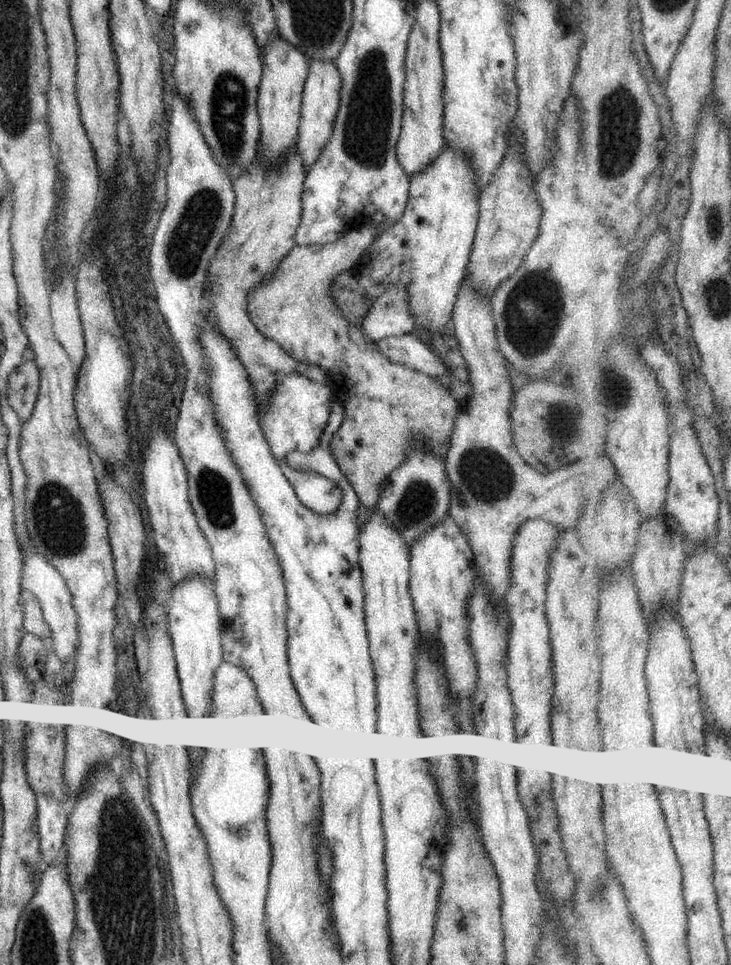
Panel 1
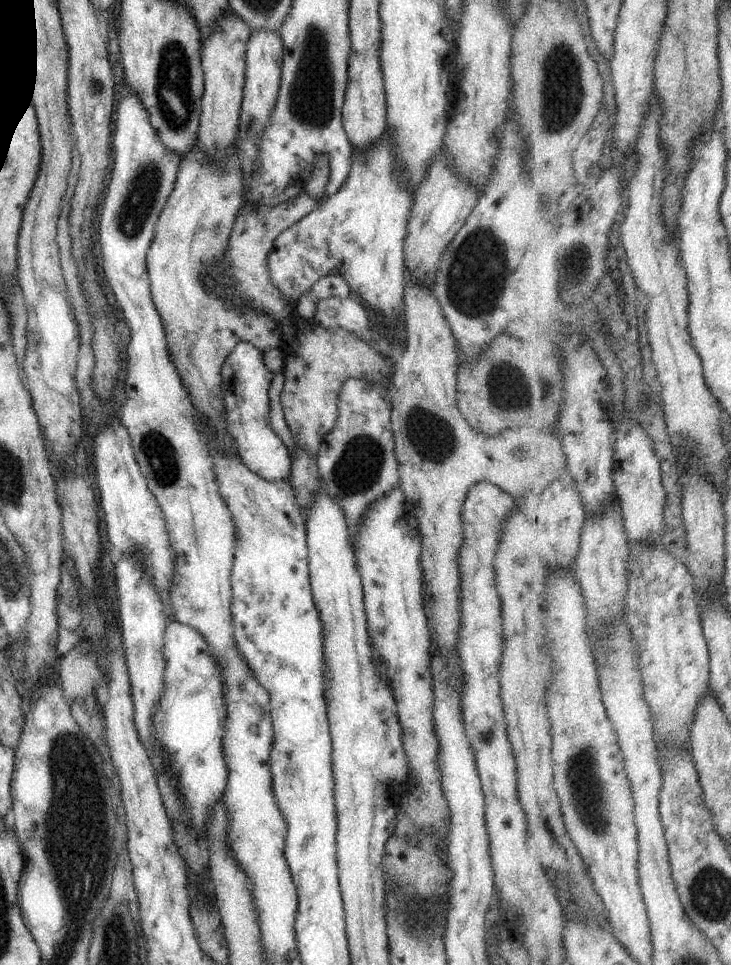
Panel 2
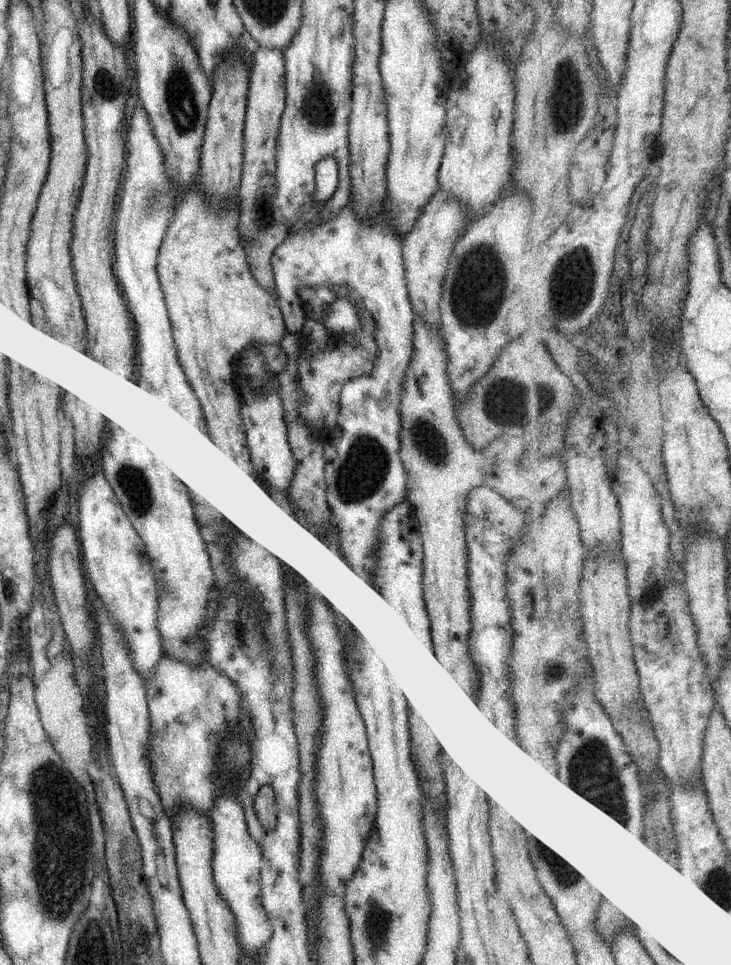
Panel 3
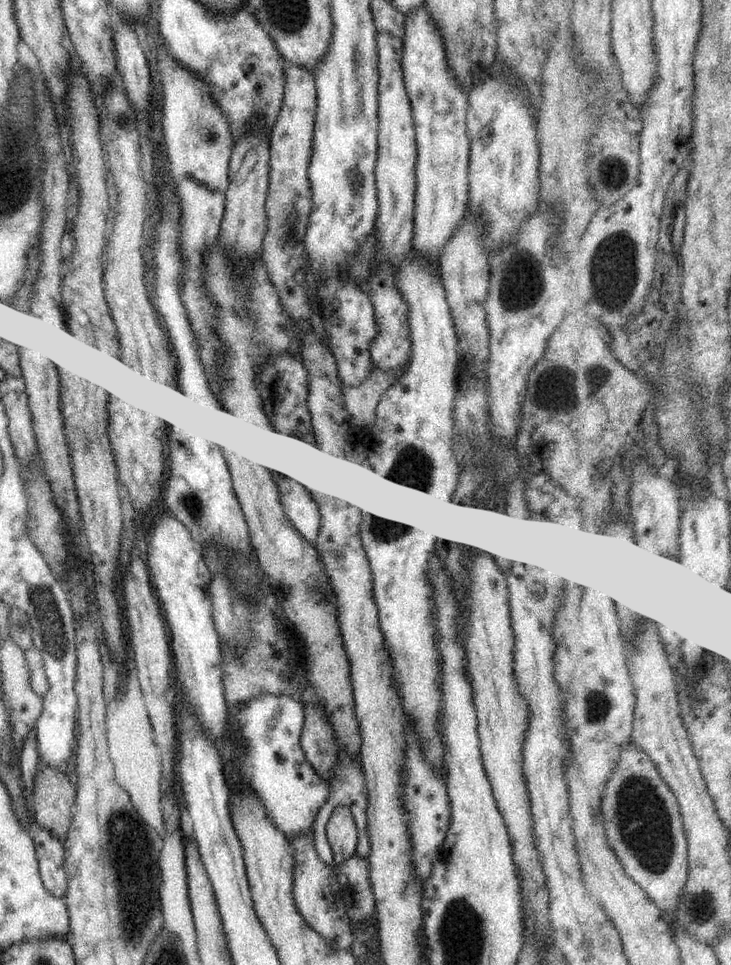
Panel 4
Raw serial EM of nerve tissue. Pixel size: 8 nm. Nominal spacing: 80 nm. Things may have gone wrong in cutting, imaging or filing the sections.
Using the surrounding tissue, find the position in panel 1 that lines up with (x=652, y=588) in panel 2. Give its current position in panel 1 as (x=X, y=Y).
(x=708, y=620)

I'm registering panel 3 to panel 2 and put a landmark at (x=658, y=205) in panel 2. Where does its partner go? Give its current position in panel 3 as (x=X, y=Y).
(x=659, y=215)

